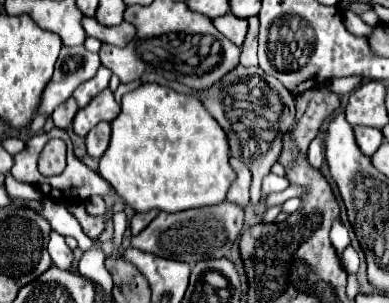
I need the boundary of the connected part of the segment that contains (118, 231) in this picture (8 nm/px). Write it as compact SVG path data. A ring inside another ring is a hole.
M121 211L121 213L115 213L113 215L113 225L115 225L115 235L113 235L113 241L121 243L121 237L123 237L123 231L127 229L127 215Z

